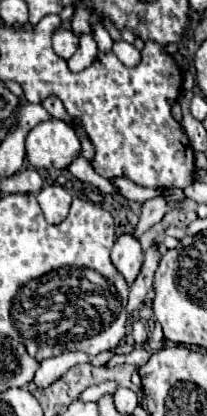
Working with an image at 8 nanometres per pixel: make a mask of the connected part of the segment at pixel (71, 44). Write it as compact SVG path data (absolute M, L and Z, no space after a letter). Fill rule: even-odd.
M60 28L52 36L52 46L54 46L54 52L60 58L68 60L76 52L76 48L78 48L78 36L72 30L62 30Z

